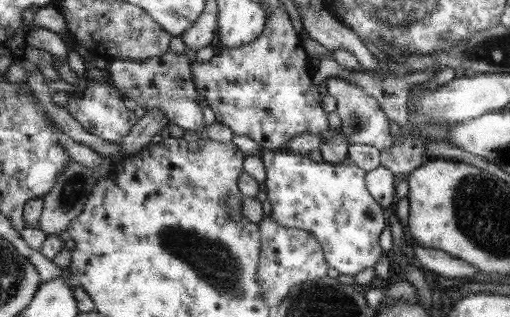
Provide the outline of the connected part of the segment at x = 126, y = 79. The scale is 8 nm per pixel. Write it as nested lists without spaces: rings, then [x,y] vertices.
[[[169,48],[164,55],[144,61],[111,60],[105,69],[109,72],[107,82],[111,82],[121,96],[135,100],[146,111],[159,108],[170,124],[177,124],[184,131],[201,131],[204,134],[207,130],[199,105],[201,98],[191,75],[191,60],[187,55],[177,55]]]

